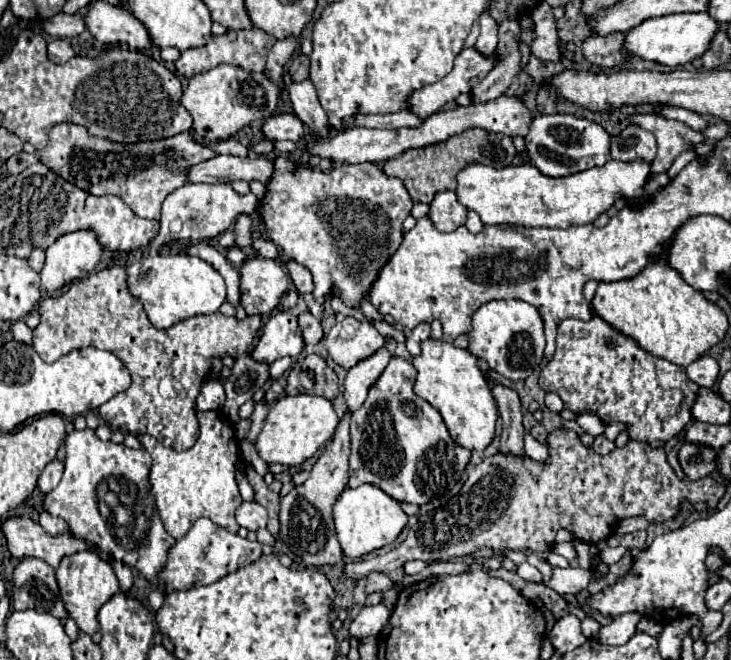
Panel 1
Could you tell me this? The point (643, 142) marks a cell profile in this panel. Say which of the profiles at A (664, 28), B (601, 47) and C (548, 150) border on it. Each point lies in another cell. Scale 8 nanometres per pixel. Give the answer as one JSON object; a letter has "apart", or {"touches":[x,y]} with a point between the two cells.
{"A":"apart","B":"apart","C":{"touches":[609,148]}}

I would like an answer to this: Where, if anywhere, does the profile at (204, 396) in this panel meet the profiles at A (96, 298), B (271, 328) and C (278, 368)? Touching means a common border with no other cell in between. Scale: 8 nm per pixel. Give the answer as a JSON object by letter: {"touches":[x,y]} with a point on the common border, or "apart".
{"A":{"touches":[198,394]},"B":"apart","C":"apart"}

